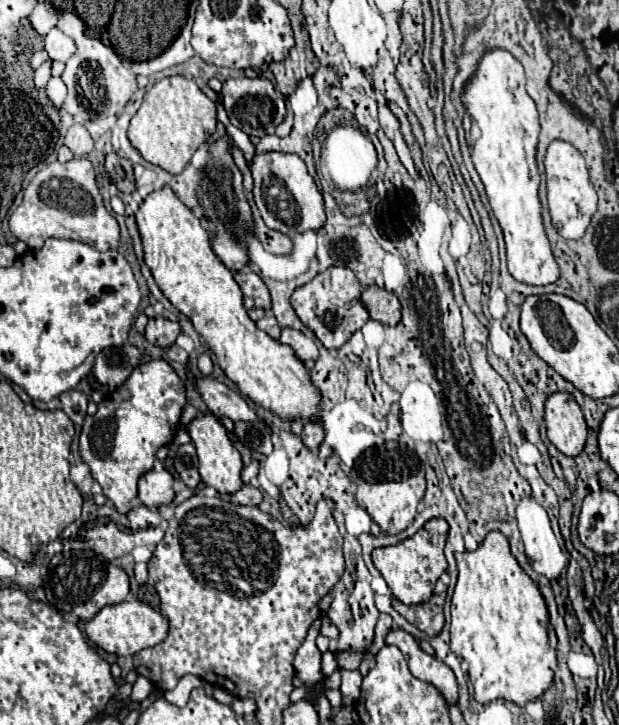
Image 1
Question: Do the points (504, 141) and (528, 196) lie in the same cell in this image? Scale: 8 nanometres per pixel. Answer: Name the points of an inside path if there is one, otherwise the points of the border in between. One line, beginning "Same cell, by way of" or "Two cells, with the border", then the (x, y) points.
Same cell, by way of (521, 183)

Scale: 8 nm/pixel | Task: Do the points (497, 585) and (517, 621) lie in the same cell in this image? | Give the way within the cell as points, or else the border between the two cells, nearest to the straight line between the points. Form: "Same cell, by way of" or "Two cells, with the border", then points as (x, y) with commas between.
Same cell, by way of (509, 613)

